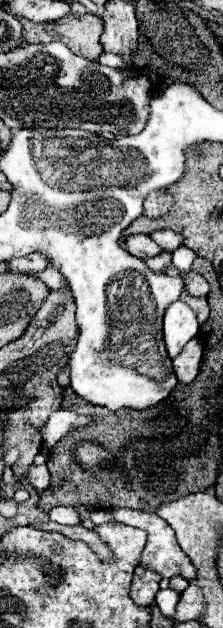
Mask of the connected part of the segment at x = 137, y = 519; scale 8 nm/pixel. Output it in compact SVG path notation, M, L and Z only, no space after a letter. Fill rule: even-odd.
M111 508L111 510L107 510L107 512L111 512L111 516L115 516L117 522L131 524L131 526L137 526L137 528L141 528L141 530L147 532L147 544L145 544L145 548L143 548L143 552L141 552L139 566L145 566L145 568L161 574L163 578L171 578L171 576L175 576L175 574L183 574L187 580L195 578L195 574L193 574L195 568L193 568L191 560L189 560L187 554L179 548L179 544L177 544L177 540L175 540L173 528L171 528L163 518L159 518L159 516L153 514L153 512L139 512L139 510L127 510L127 508Z

